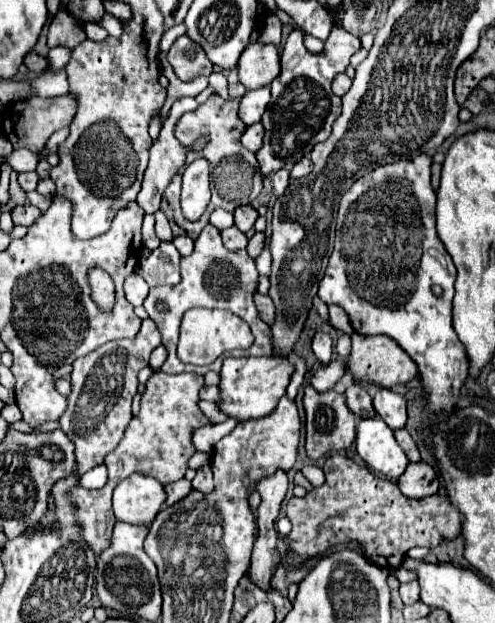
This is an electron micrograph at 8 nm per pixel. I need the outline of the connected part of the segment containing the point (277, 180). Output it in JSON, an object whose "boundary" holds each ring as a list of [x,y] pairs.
{"boundary":[[[277,170],[273,174],[273,192],[275,192],[275,196],[283,194],[287,184],[289,184],[289,170]]]}

